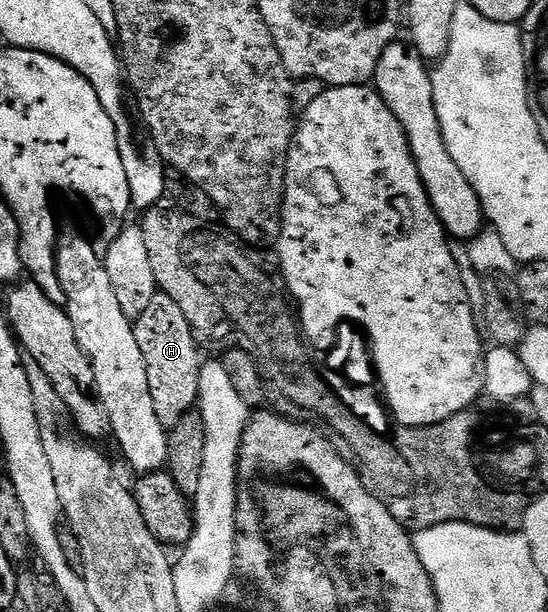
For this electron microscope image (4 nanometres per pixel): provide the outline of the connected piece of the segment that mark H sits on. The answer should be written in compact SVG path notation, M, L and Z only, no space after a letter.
M159 292L154 300L150 300L146 312L134 319L132 331L138 340L142 360L146 360L146 384L150 384L150 397L154 399L154 416L158 416L164 427L170 428L197 405L200 396L201 347L192 335L186 316L182 316L182 308L178 308L170 296Z

